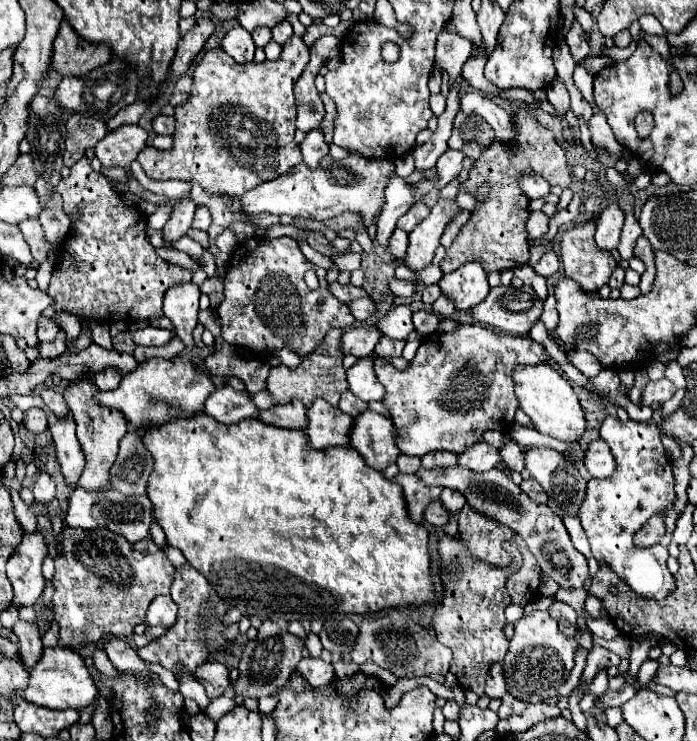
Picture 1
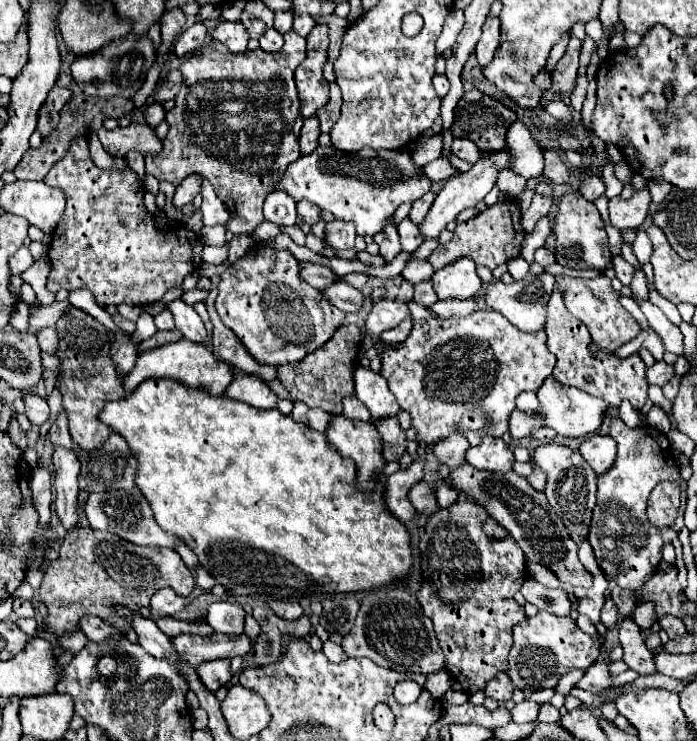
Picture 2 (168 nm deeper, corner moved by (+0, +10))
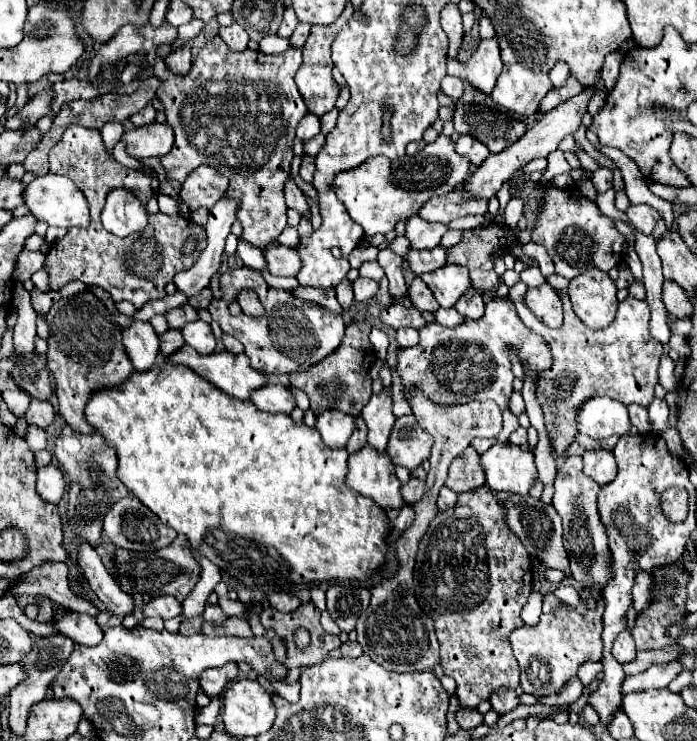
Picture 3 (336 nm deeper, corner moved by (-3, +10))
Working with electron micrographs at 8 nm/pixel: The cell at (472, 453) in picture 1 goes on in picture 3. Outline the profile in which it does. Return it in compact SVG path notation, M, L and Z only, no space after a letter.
M495 443L481 455L487 485L493 491L527 493L537 477L531 451L521 451L511 443Z

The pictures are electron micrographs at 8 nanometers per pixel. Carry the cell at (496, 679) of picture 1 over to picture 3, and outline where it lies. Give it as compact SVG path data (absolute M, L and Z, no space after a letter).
M503 687L503 689L495 689L495 693L491 693L489 701L491 701L493 709L499 715L503 715L503 713L507 713L519 705L519 695L511 687Z

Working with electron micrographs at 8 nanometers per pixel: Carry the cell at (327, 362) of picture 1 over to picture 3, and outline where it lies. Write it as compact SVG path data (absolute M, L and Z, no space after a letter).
M369 323L347 325L345 337L343 337L339 349L335 349L335 353L331 353L331 357L325 357L323 361L319 361L319 365L313 365L311 369L307 369L303 373L289 375L291 385L305 391L307 397L311 399L311 409L315 415L319 415L325 409L339 409L343 413L359 415L363 405L369 401L371 377L369 377L367 369L371 369L371 365L375 363L375 353L369 343L369 331L371 331Z

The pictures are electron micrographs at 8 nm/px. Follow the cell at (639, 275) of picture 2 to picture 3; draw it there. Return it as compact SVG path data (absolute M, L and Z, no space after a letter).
M515 285L511 287L509 297L513 299L521 321L535 333L543 335L553 353L551 369L539 373L537 399L545 413L545 425L555 455L561 455L565 447L573 443L573 437L577 433L575 413L579 405L589 397L607 395L615 401L621 401L623 405L637 403L643 407L647 407L653 401L653 389L657 385L657 367L659 367L659 357L663 353L663 347L661 343L649 337L647 327L649 327L651 309L647 301L627 297L625 301L619 303L617 317L605 331L591 331L577 319L565 291L561 291L565 319L559 329L545 327L535 319L535 315L529 309L525 309L521 301L515 301Z

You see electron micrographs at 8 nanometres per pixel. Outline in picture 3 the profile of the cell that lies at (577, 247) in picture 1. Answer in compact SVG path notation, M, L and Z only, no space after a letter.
M547 185L547 201L533 229L533 243L539 243L547 249L549 257L555 263L555 273L567 279L573 279L591 267L601 271L611 271L623 259L625 237L615 229L613 219L601 213L601 209L591 203L579 191L555 189Z

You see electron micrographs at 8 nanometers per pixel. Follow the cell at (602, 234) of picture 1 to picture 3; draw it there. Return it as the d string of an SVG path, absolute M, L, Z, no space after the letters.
M631 205L625 211L625 215L629 219L629 225L645 235L651 235L651 231L659 219L659 213L649 205Z

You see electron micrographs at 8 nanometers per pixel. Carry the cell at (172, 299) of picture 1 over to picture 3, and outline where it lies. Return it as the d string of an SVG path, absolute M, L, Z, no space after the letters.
M191 321L187 325L183 325L181 329L183 333L183 339L185 343L189 343L195 351L207 355L207 353L213 353L215 349L215 337L211 333L211 327L209 323L203 323L203 321Z

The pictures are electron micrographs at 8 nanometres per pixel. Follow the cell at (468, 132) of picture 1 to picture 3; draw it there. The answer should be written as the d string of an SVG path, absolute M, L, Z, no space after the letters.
M457 103L453 125L459 135L479 139L489 147L491 153L503 151L527 131L523 121L481 103Z

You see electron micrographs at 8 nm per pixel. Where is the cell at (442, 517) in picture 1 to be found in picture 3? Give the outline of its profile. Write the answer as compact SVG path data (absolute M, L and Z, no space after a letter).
M409 479L409 483L405 483L403 487L401 487L401 495L403 495L403 499L409 503L409 505L413 505L413 503L417 503L421 497L423 497L423 493L425 493L425 481L421 481L421 479Z

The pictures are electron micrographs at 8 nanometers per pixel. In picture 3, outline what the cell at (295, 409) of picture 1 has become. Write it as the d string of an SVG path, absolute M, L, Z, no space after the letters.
M323 411L315 419L315 429L321 433L323 441L329 447L347 447L347 441L355 429L353 415L339 413L339 411Z

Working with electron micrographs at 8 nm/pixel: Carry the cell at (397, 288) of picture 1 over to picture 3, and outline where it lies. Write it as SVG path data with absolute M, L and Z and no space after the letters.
M435 247L435 249L429 249L429 251L409 249L407 255L405 255L405 261L409 263L409 269L415 275L423 275L427 271L437 271L439 267L443 267L447 263L443 247Z

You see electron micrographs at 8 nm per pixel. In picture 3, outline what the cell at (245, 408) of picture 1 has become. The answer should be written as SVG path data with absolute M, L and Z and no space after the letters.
M263 385L251 393L251 401L257 409L269 413L291 413L295 407L295 399L285 385Z

